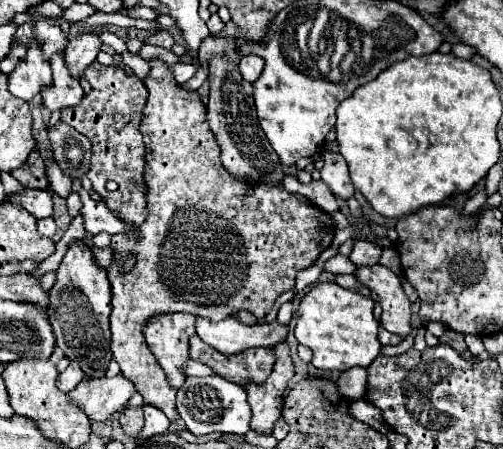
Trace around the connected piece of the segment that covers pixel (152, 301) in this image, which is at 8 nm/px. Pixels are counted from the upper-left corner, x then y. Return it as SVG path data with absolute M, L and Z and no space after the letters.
M151 59L151 61L149 61L149 75L143 79L143 83L145 83L145 87L147 87L147 91L149 91L149 97L147 97L147 103L145 103L145 109L143 109L141 127L139 127L139 131L141 131L141 135L143 135L145 149L147 149L147 153L145 153L147 217L145 217L145 221L143 221L139 227L135 227L135 233L119 233L119 235L115 235L115 237L111 239L113 249L117 249L117 259L119 259L119 257L125 257L125 253L131 253L131 251L135 251L135 255L137 255L137 265L131 269L131 273L121 273L121 271L117 269L117 263L113 263L113 265L109 267L109 271L107 271L107 277L109 277L109 281L111 281L112 289L112 311L110 315L111 351L113 351L113 359L115 359L115 361L119 363L119 367L121 367L123 377L129 379L129 381L135 385L135 389L143 395L143 403L161 409L161 411L167 415L167 419L169 419L171 423L175 423L175 421L177 421L177 409L175 409L175 393L177 393L177 389L175 389L173 385L169 385L165 371L157 365L157 359L153 357L153 353L149 351L149 347L145 347L145 339L143 339L143 331L141 331L143 325L149 321L149 317L151 317L151 315L157 315L157 313L183 311L183 313L191 313L191 315L195 315L195 317L207 317L209 321L215 323L215 321L221 321L221 319L229 317L233 311L241 311L241 309L243 309L243 311L253 313L253 315L261 321L261 319L269 313L269 309L273 307L275 299L277 299L281 293L289 291L289 289L295 285L295 275L297 275L301 269L307 269L307 267L315 265L315 261L319 259L319 255L331 245L333 235L335 235L335 223L333 223L333 219L331 219L329 213L321 211L315 203L311 203L311 201L305 199L303 195L293 195L293 193L285 191L283 183L249 185L249 183L243 183L243 181L235 179L231 173L225 173L225 169L223 169L223 165L221 165L221 159L219 159L221 149L219 149L219 145L217 145L217 141L215 141L215 135L211 133L209 123L207 123L207 119L205 119L207 109L205 109L205 105L201 103L199 93L197 93L197 91L187 91L187 89L183 89L183 87L175 81L175 77L173 77L173 73L171 73L171 69L169 69L167 63L163 63L163 61L159 61L159 59Z

